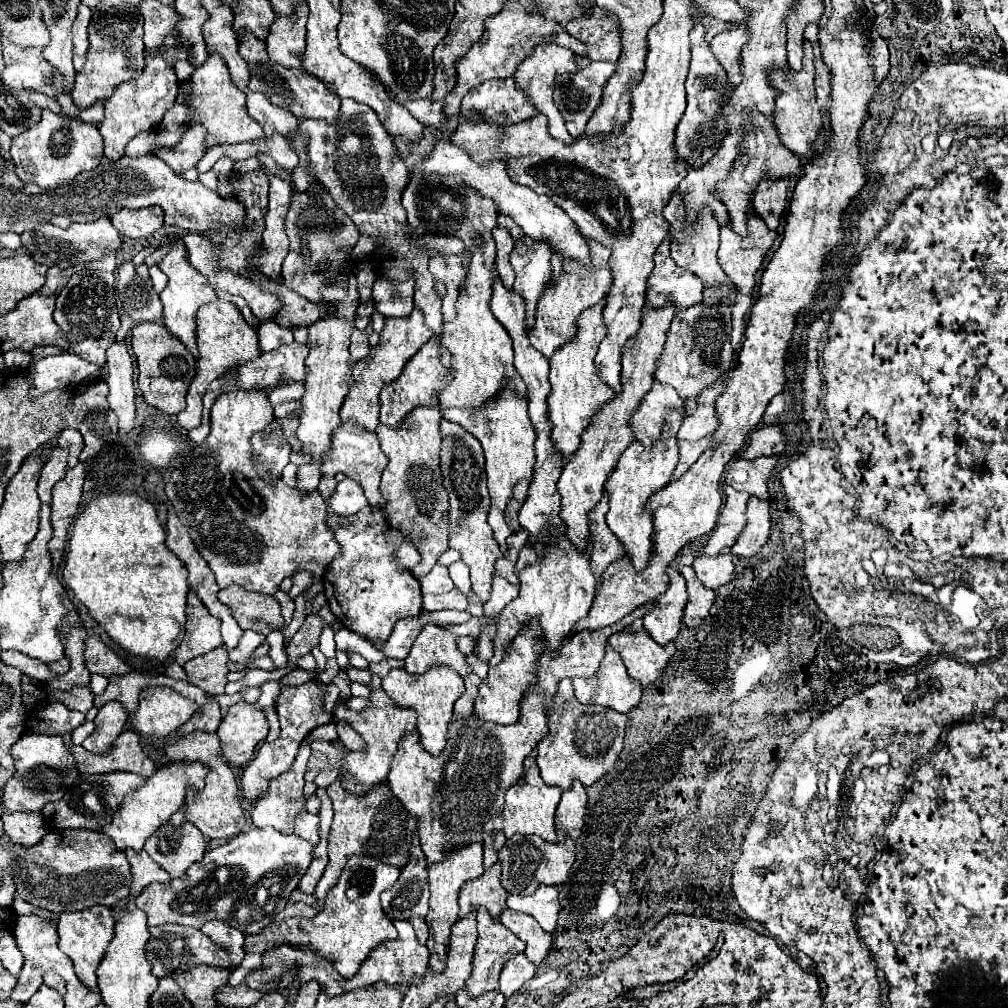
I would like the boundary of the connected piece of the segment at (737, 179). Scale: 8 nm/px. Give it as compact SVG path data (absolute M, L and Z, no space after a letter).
M752 112L752 126L748 128L748 134L744 138L744 144L740 144L740 156L736 158L732 176L728 180L724 180L724 184L718 184L716 188L720 188L720 198L724 200L730 220L732 220L732 230L740 236L748 236L748 210L752 206L752 198L754 192L758 188L758 182L764 176L770 176L772 180L782 178L782 176L790 176L794 174L796 178L802 174L802 164L798 160L798 156L792 156L792 152L788 152L788 148L782 146L778 130L774 128L774 122L770 116L760 116L758 112Z

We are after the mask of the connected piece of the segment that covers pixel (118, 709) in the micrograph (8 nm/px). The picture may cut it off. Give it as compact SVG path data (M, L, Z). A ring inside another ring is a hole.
M112 700L108 704L104 704L98 710L98 716L94 720L96 730L84 740L82 746L94 754L106 754L108 748L112 746L112 742L124 730L126 720L128 720L128 714L126 714L126 708L120 700Z

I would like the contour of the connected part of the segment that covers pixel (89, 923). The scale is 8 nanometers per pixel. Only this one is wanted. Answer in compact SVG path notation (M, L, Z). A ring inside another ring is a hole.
M92 906L84 912L68 912L60 914L58 920L58 936L60 936L60 950L74 962L76 976L82 980L82 984L98 992L98 976L96 968L100 966L100 960L104 958L112 938L114 938L114 920L106 906Z

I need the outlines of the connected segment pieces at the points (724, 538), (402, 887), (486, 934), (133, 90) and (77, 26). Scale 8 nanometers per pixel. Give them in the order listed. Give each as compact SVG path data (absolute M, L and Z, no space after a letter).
M724 486L724 508L718 516L718 524L704 546L704 554L716 556L722 548L734 546L740 532L746 528L746 504L750 494L738 492L732 486Z
M412 836L412 860L406 864L406 868L400 872L398 880L380 896L382 902L382 910L384 914L394 922L394 920L410 920L412 916L426 916L428 914L428 868L426 868L426 860L424 860L424 852L420 848L418 836Z
M480 908L480 912L476 914L476 922L478 922L478 940L476 940L476 948L474 948L474 968L472 968L472 976L466 984L466 990L472 998L478 998L482 992L490 992L490 990L498 990L498 978L500 972L504 968L504 964L522 954L526 944L522 940L518 940L512 932L508 932L508 928L504 928L498 920L492 920L492 916L488 916L488 912L484 912L484 908Z
M176 32L164 40L164 46L160 46L154 54L146 52L146 64L140 76L128 80L126 84L120 84L114 94L104 100L104 120L98 124L98 130L104 138L104 158L116 162L124 156L124 150L128 142L138 136L140 132L156 130L164 118L164 114L174 106L176 94L178 94L178 78L174 72L174 66L170 66L164 58L164 52L176 46Z
M80 4L78 8L78 16L74 20L74 26L72 26L72 34L74 34L74 68L80 70L84 66L84 60L86 60L86 50L88 50L88 24L90 24L90 8Z

